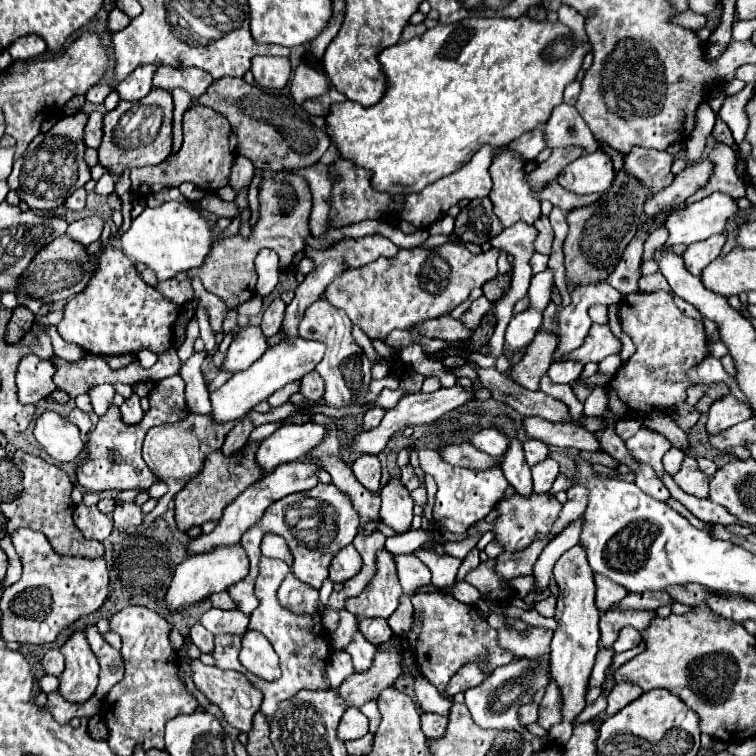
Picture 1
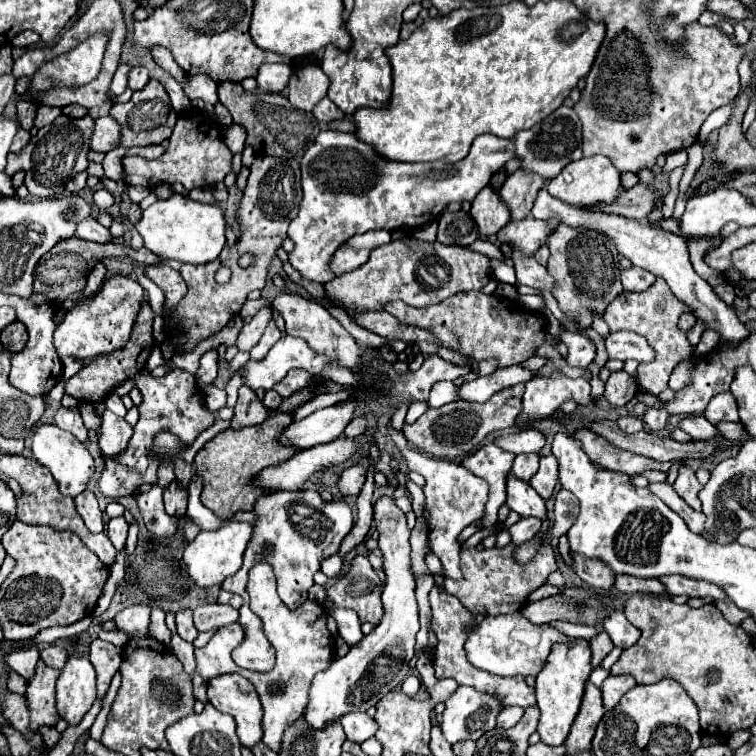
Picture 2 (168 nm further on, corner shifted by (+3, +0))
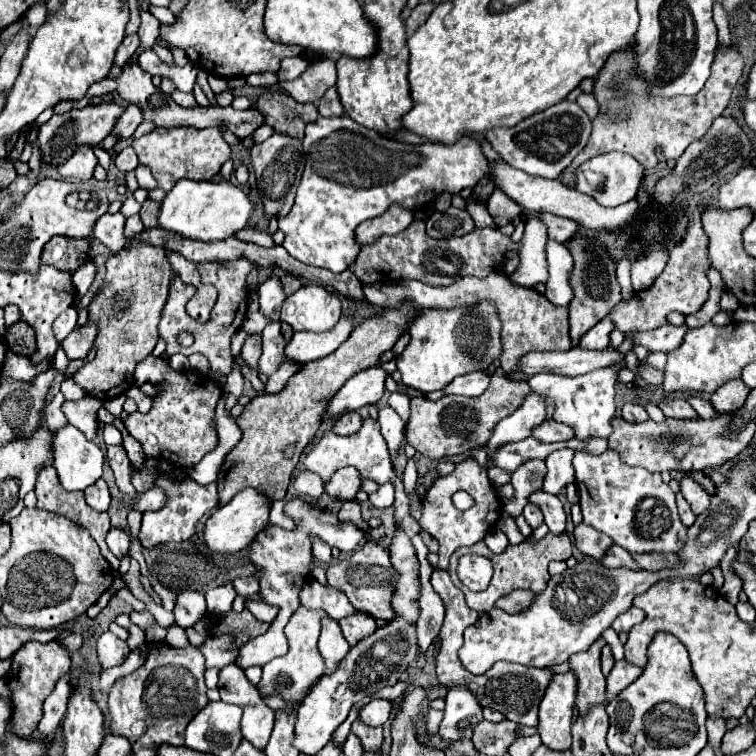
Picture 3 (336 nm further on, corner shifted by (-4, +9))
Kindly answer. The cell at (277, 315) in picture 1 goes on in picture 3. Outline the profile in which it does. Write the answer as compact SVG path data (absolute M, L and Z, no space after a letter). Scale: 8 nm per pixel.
M270 322L262 334L262 356L260 356L260 372L274 374L278 366L284 362L284 336L280 332L280 322Z

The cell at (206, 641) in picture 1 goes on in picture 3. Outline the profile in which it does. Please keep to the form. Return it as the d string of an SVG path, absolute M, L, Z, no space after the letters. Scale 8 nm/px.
M182 590L176 598L176 624L182 628L194 626L202 616L206 616L206 600L204 594L192 592L192 590Z

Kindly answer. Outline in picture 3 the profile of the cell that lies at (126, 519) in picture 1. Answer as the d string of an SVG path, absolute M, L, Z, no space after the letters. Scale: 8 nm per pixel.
M114 526L114 528L110 528L106 542L108 542L108 548L110 548L118 558L122 558L124 554L128 554L130 534L128 534L126 528L122 528L122 526Z

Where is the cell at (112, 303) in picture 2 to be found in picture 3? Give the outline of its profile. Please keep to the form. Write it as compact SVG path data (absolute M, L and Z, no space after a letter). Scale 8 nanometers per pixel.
M86 322L84 326L76 326L64 340L62 340L62 348L66 352L66 356L70 360L80 360L80 358L86 358L92 344L94 344L94 338L98 334L98 324L94 322Z

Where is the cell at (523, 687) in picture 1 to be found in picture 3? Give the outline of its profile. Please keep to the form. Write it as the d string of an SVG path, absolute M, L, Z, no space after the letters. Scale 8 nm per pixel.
M460 684L446 686L446 708L444 708L444 720L440 724L440 736L446 742L470 738L474 726L484 720L482 706L478 704L476 696Z

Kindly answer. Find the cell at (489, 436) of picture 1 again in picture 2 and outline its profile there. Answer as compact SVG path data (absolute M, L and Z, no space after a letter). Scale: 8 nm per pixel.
M533 427L517 431L517 433L509 433L505 437L499 437L495 441L495 445L499 445L505 451L511 451L515 455L519 453L539 453L545 445L545 435Z

